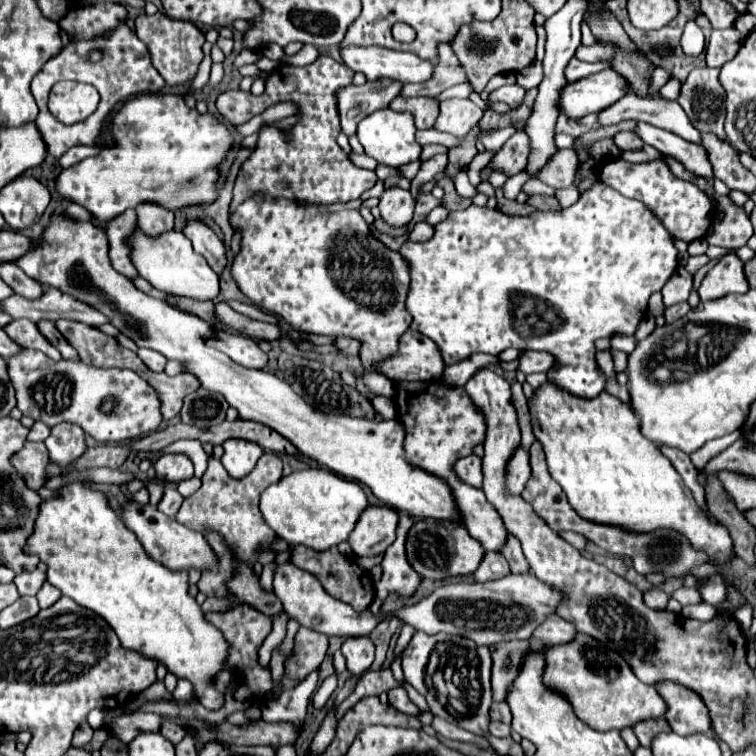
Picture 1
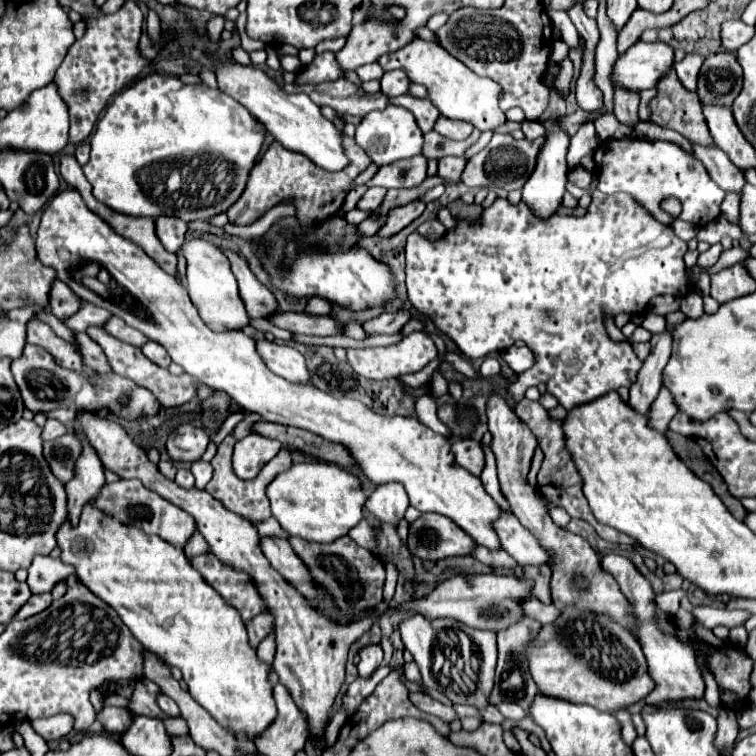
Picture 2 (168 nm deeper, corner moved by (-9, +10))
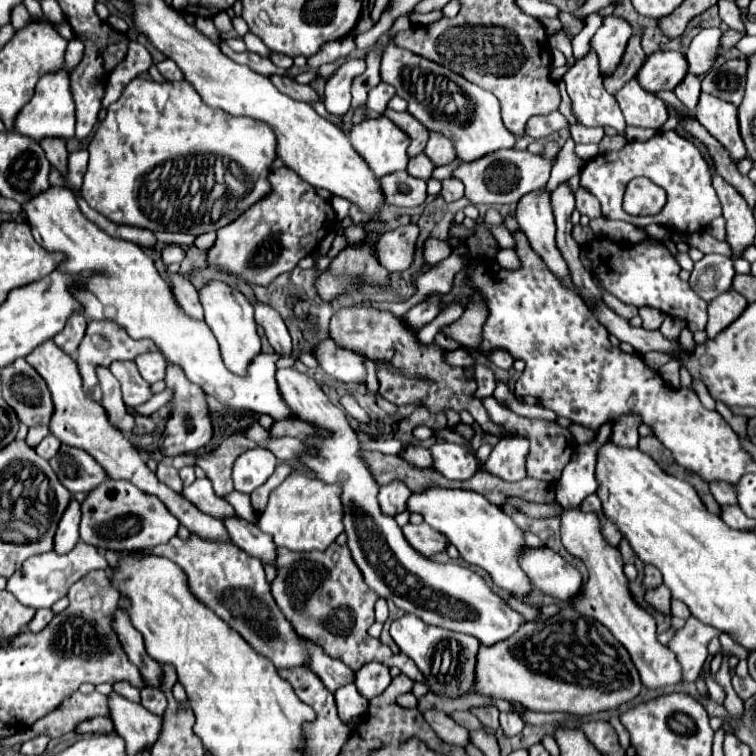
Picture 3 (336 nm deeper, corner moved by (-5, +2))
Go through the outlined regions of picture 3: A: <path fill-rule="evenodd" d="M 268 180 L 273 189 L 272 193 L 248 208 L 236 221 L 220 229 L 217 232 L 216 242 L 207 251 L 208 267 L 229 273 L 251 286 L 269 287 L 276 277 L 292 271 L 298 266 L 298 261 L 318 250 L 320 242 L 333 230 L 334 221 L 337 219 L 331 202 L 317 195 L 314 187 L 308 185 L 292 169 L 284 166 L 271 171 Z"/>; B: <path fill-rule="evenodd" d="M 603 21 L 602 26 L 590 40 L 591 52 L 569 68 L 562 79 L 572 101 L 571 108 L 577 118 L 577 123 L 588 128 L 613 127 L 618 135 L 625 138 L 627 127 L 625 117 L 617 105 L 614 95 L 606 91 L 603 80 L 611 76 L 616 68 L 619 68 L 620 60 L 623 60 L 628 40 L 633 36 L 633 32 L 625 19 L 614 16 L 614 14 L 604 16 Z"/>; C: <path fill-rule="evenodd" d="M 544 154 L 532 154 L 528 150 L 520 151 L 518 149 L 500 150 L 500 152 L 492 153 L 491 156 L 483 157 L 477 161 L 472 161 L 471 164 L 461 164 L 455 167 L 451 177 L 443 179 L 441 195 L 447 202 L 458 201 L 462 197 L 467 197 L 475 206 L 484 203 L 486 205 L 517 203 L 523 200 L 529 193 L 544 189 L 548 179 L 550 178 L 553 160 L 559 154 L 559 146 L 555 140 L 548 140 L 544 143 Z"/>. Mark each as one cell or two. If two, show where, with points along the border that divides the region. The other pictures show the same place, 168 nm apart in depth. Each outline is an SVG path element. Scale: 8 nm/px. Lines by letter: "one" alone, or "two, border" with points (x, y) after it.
A: one
B: two, border (591, 52), (596, 56), (599, 72), (604, 78)
C: two, border (450, 177), (456, 178), (463, 185), (465, 195)

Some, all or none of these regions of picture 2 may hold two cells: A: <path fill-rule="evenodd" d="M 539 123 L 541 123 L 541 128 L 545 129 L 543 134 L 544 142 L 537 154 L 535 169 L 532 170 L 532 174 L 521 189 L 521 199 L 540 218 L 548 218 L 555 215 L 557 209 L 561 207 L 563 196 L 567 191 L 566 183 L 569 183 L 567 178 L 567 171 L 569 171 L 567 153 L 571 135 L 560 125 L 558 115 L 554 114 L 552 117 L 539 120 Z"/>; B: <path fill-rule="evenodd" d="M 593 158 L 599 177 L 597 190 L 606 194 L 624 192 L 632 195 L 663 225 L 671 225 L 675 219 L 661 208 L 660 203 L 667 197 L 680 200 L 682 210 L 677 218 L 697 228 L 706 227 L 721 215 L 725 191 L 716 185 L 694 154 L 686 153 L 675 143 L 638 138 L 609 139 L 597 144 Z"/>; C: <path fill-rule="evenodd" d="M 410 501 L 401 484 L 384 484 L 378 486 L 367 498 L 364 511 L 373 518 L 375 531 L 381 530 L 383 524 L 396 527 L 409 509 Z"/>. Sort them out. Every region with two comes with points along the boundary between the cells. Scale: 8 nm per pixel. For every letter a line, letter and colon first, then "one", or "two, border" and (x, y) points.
A: one
B: one
C: one

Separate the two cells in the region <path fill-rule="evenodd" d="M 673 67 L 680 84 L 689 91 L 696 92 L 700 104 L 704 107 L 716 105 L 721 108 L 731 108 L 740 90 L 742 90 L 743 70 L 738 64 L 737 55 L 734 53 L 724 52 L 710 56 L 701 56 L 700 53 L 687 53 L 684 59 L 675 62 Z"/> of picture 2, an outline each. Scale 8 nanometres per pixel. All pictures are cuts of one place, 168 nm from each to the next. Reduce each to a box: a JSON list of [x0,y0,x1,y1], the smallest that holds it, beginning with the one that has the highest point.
[[695,52,743,108],[673,53,705,92]]

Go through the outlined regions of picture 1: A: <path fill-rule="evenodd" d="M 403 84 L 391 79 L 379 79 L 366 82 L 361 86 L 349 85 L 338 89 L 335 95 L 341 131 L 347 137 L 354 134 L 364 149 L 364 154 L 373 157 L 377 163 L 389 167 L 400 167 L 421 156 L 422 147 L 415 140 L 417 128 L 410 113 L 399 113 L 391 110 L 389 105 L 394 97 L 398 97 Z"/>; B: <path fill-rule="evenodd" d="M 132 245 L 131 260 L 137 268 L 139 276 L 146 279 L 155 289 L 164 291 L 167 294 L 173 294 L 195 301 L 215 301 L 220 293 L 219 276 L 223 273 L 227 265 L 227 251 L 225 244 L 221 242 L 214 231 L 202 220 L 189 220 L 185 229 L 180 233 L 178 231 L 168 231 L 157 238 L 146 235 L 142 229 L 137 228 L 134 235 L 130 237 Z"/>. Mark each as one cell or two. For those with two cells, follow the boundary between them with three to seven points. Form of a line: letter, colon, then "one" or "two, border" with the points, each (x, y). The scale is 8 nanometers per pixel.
A: two, border (388, 108), (374, 110), (365, 116), (358, 123), (356, 134)
B: two, border (182, 231), (190, 241), (191, 246), (203, 257), (208, 266), (218, 276)

